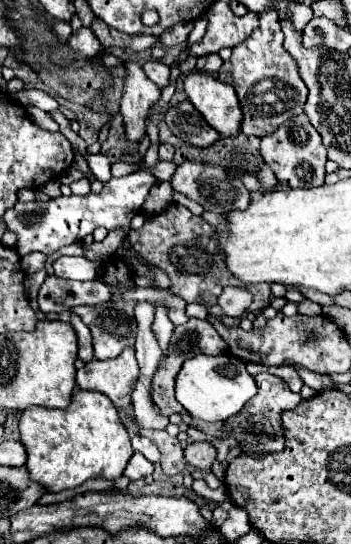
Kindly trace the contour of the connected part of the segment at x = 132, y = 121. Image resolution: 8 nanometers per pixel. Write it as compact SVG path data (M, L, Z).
M125 61L125 87L121 97L121 115L125 119L127 139L139 141L145 137L145 117L161 99L161 89L147 79L143 67L135 61Z

